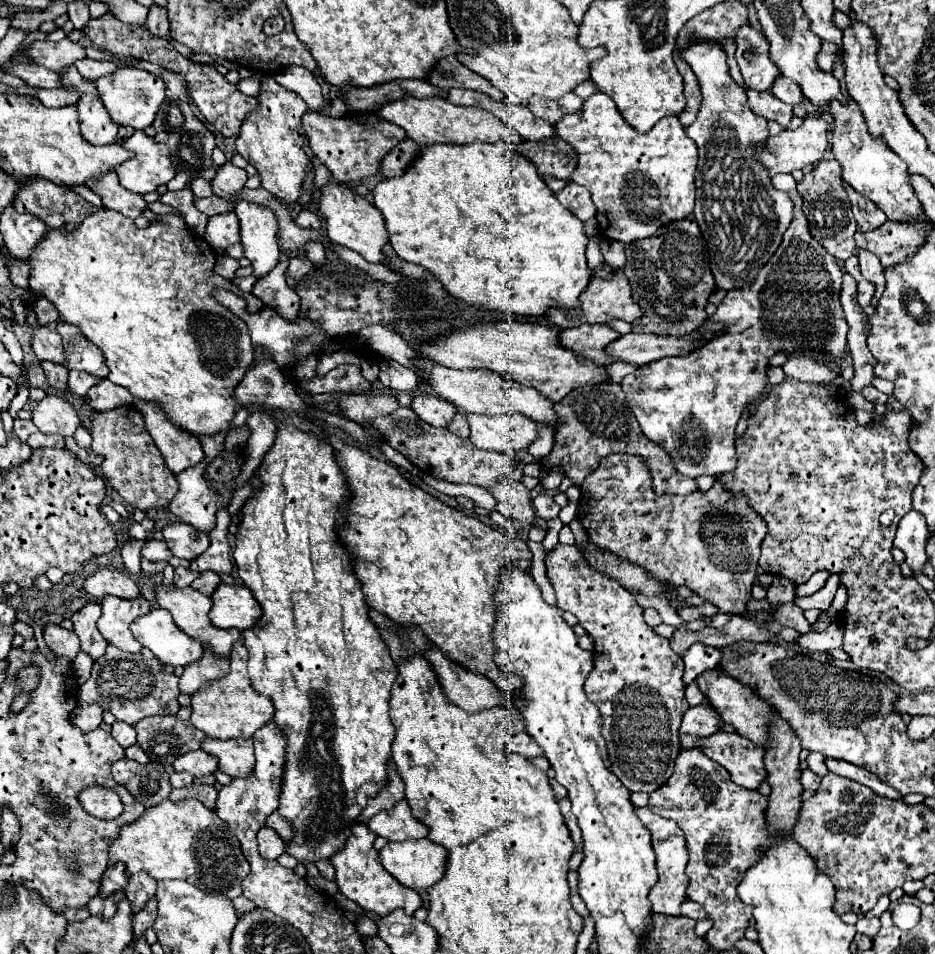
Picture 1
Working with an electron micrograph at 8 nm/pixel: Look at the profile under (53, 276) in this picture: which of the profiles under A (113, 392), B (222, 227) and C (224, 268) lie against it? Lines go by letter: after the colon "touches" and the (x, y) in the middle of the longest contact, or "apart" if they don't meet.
A: touches (121, 386)
B: touches (208, 242)
C: touches (219, 274)

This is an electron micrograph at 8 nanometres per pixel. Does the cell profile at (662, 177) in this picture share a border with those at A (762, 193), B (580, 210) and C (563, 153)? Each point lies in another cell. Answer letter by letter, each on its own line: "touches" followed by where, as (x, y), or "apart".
A: touches (696, 166)
B: touches (590, 195)
C: touches (575, 150)

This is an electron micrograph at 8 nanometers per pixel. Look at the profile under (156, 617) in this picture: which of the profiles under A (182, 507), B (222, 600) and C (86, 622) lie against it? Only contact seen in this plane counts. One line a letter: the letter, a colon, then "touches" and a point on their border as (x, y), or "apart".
A: apart
B: apart
C: apart

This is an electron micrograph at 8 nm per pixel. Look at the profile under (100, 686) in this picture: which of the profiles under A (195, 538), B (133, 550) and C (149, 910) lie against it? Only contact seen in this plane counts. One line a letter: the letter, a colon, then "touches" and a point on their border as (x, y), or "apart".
A: apart
B: apart
C: apart

